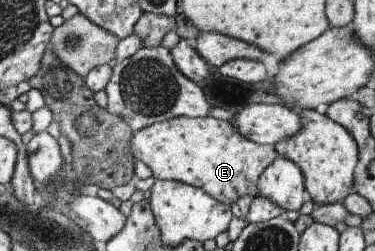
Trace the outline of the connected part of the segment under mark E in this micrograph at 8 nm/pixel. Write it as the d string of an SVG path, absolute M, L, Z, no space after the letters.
M175 117L171 120L166 120L165 122L158 122L157 124L146 126L145 128L134 132L130 142L130 150L135 161L141 161L148 168L150 168L155 179L181 181L182 183L200 188L201 190L204 190L206 194L210 194L214 200L222 202L222 204L228 205L229 207L236 202L238 198L242 198L242 196L249 195L253 198L258 197L258 189L256 188L256 184L258 184L259 177L264 173L264 170L266 170L268 166L272 165L272 162L274 162L277 156L277 153L272 145L257 144L252 140L248 140L248 138L244 138L244 136L238 132L238 130L231 124L230 121L217 120L216 118L212 117Z

